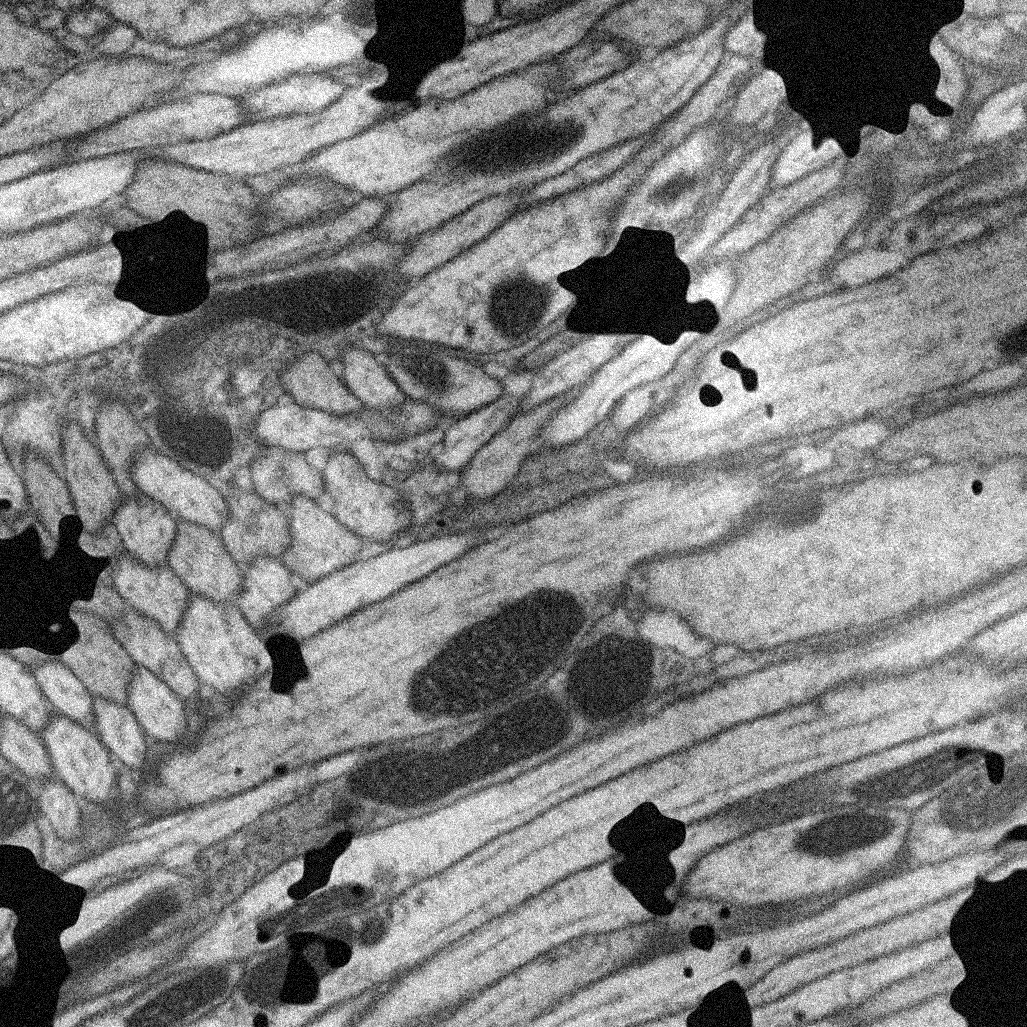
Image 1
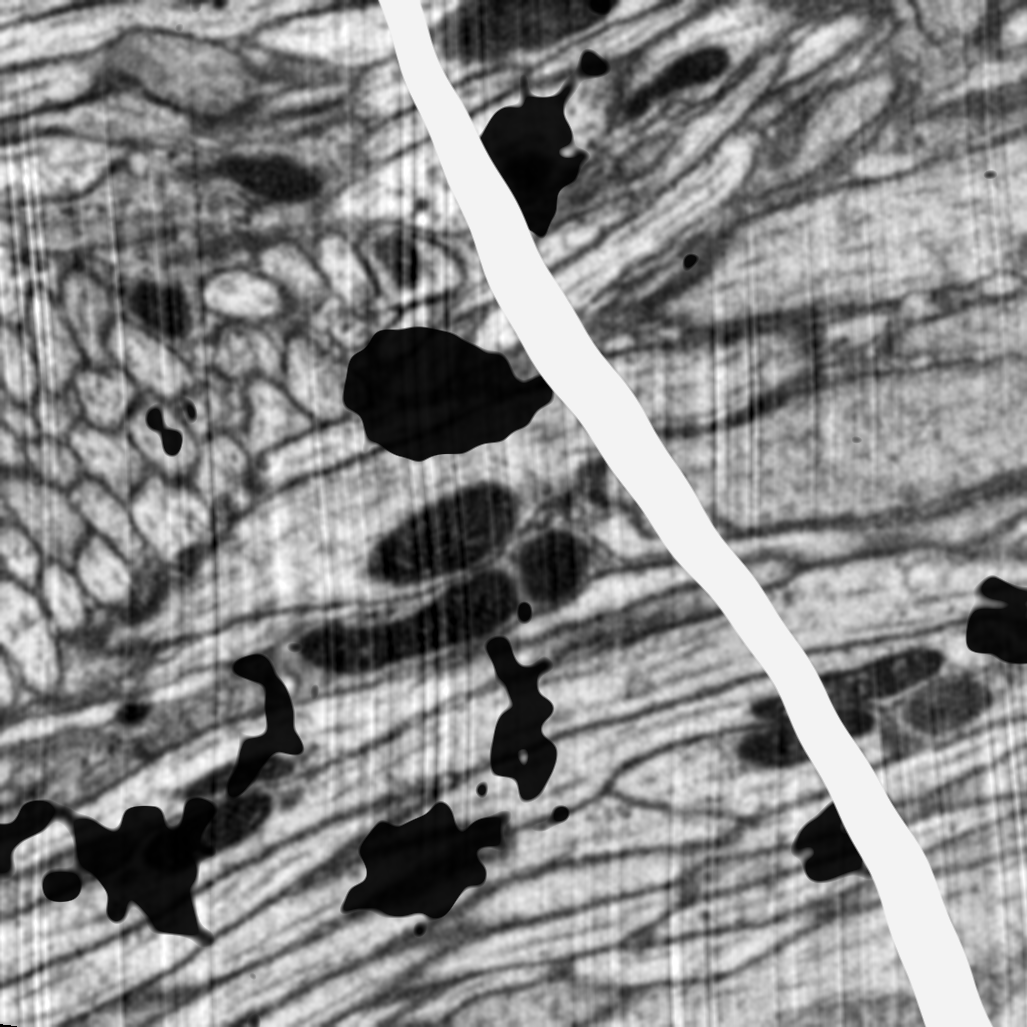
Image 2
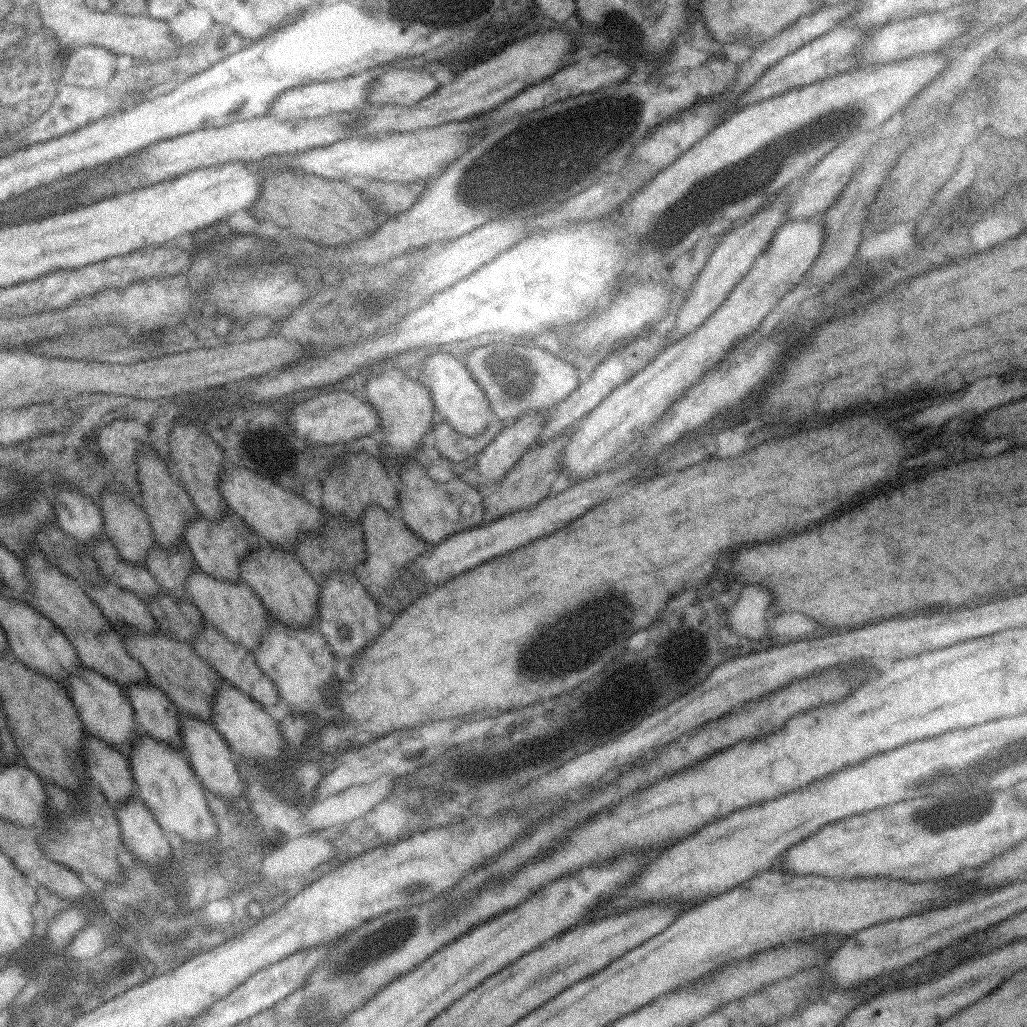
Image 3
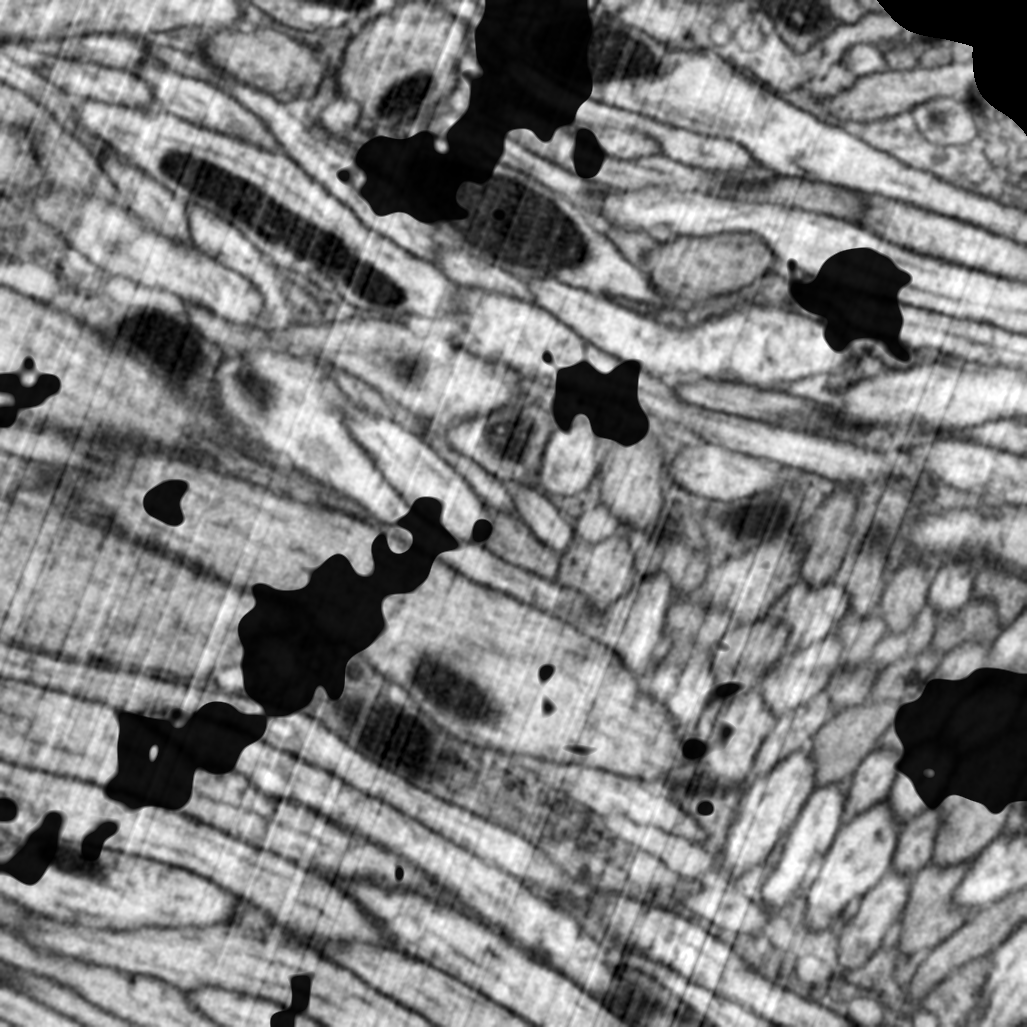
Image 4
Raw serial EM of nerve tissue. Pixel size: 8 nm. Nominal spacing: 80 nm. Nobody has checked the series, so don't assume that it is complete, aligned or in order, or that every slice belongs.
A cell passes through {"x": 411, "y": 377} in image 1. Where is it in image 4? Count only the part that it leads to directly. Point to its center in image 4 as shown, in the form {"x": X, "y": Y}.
{"x": 508, "y": 443}

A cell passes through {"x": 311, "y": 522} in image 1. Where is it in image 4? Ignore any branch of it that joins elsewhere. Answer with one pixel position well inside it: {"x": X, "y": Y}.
{"x": 633, "y": 628}

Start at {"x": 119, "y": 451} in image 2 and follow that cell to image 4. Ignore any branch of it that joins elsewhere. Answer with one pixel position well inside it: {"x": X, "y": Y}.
{"x": 790, "y": 681}

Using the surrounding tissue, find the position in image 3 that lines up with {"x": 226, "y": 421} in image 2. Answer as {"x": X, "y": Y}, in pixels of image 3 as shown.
{"x": 339, "y": 547}

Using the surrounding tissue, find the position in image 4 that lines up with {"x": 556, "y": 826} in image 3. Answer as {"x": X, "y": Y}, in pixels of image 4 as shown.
{"x": 480, "y": 880}

